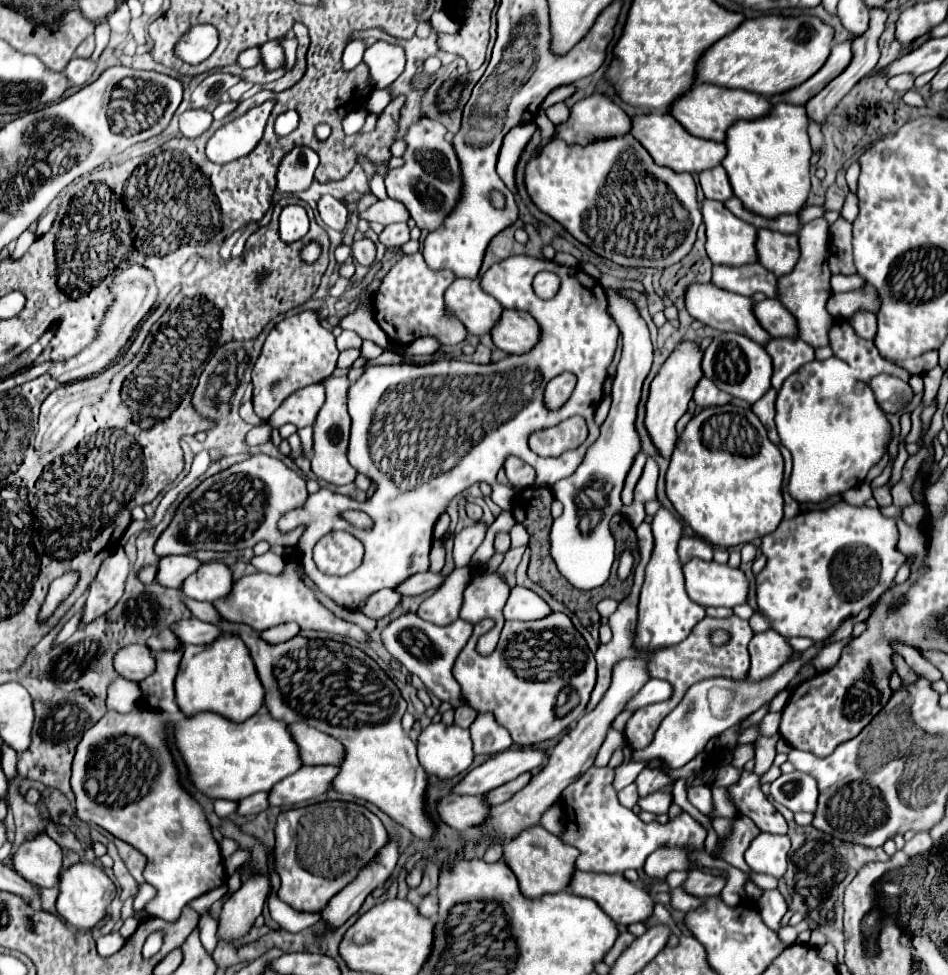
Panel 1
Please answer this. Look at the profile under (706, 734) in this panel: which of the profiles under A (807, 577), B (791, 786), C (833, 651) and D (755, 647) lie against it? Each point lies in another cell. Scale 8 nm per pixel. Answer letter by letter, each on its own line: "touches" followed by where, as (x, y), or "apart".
A: touches (822, 640)
B: apart
C: touches (820, 650)
D: touches (767, 677)

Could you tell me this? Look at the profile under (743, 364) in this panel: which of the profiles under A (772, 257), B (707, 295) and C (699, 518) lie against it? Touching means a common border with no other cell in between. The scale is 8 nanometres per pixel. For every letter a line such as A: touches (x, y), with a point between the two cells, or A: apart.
A: apart
B: touches (741, 334)
C: touches (742, 402)

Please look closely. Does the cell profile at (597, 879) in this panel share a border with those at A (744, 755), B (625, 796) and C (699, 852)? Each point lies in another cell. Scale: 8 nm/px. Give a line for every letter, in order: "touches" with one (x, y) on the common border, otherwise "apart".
A: apart
B: apart
C: touches (599, 872)

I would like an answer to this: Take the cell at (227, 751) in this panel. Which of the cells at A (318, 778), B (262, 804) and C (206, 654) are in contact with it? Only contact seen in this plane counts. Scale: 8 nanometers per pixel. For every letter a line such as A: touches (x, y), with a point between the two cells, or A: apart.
A: touches (284, 778)
B: touches (253, 794)
C: touches (221, 716)

